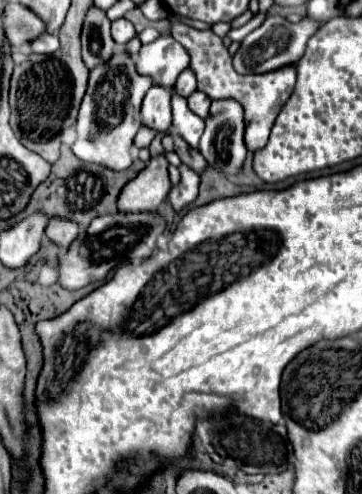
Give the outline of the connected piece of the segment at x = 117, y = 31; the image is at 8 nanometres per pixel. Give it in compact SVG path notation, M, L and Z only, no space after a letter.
M116 19L116 21L112 23L112 37L114 37L116 43L124 45L124 43L128 43L134 35L136 35L136 29L134 29L134 25L132 25L130 21L126 21L126 19Z

